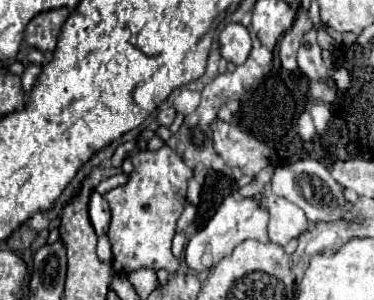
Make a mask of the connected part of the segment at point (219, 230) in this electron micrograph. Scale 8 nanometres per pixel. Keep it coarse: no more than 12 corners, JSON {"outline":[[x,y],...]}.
{"outline":[[225,201],[187,243],[185,263],[211,269],[239,243],[267,239],[267,211]]}

